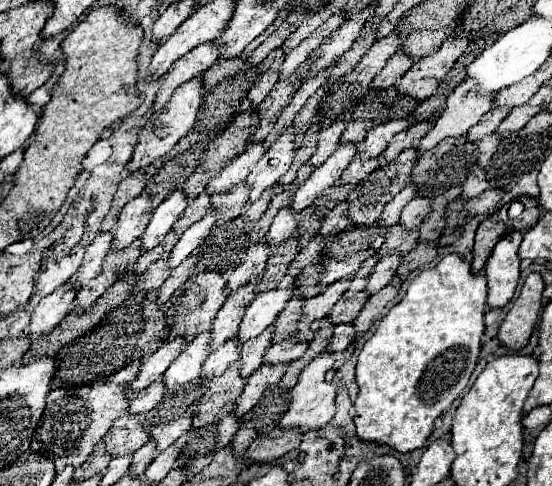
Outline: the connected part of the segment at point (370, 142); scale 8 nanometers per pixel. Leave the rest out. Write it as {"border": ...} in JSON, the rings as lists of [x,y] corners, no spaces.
{"border":[[[396,119],[396,121],[388,121],[388,123],[382,123],[378,127],[374,127],[372,131],[368,131],[368,137],[364,139],[364,151],[358,151],[356,153],[356,159],[364,161],[364,159],[374,159],[378,157],[388,141],[398,133],[398,131],[404,131],[408,129],[408,121],[406,119]]]}

